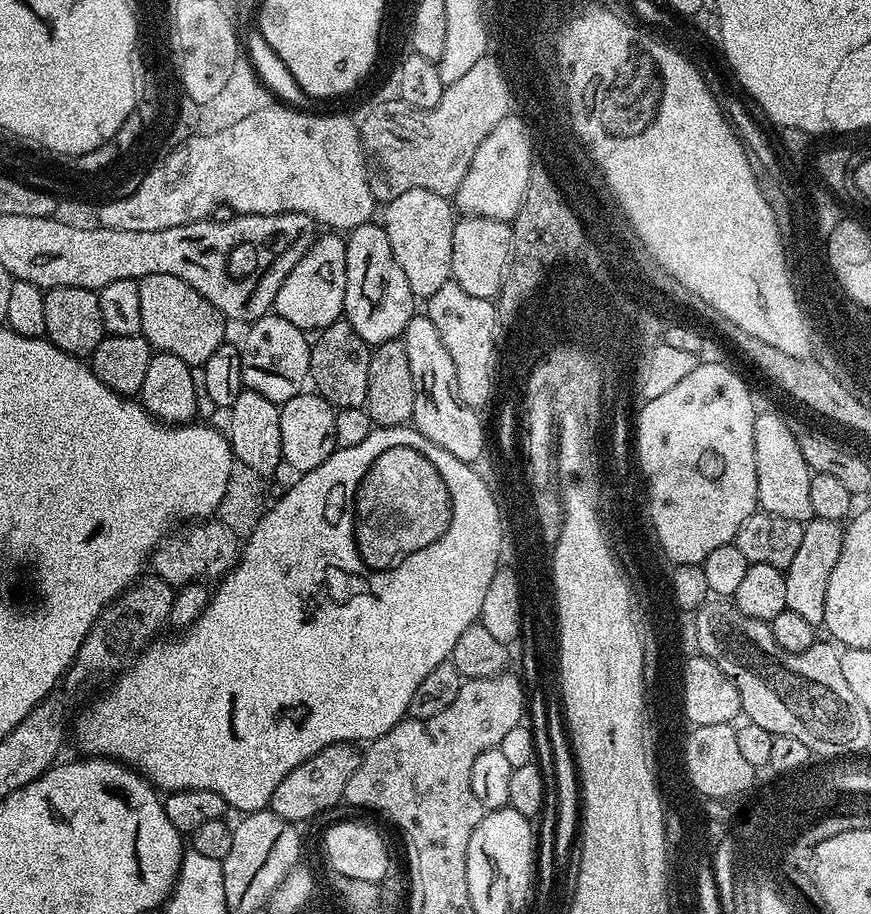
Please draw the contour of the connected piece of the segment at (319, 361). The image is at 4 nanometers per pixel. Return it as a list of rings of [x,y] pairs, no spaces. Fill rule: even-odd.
[[[344,318],[335,320],[330,326],[320,329],[310,347],[312,353],[308,374],[315,391],[326,397],[337,410],[364,407],[372,353],[368,343],[357,334],[354,326],[350,326]]]

